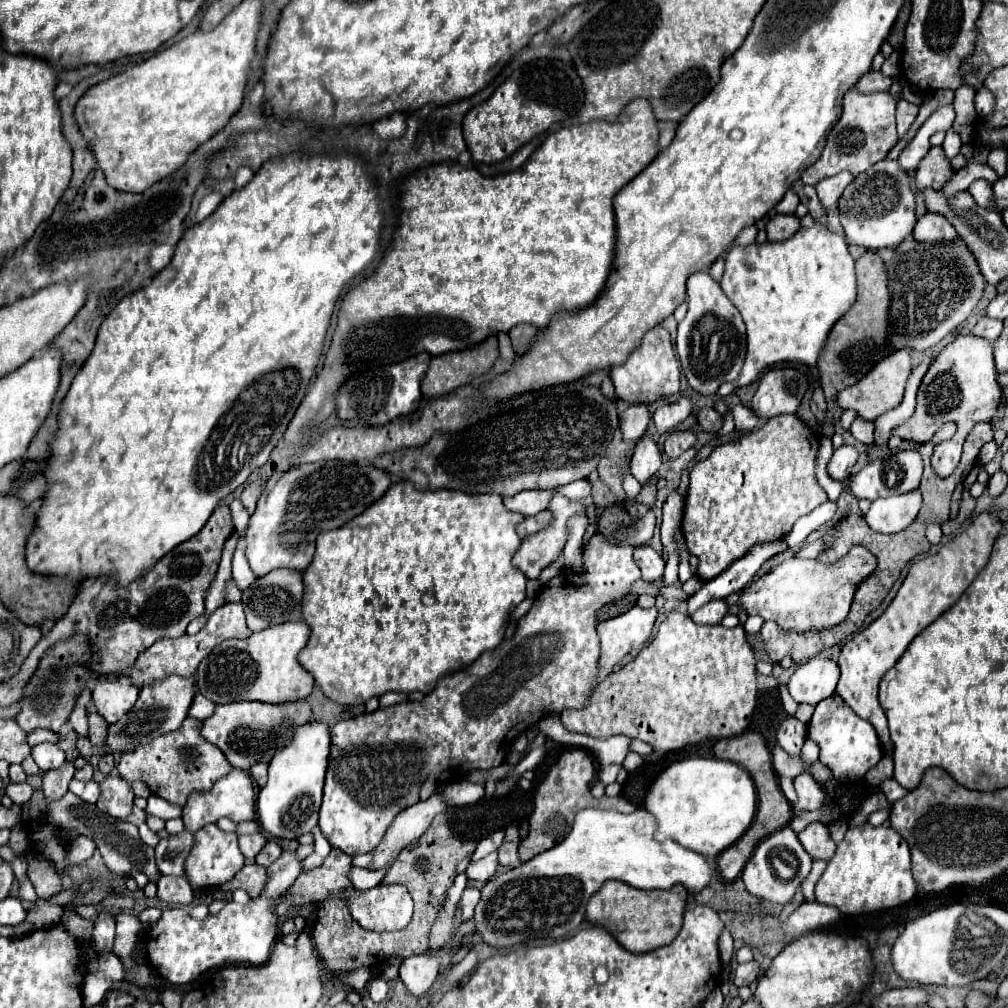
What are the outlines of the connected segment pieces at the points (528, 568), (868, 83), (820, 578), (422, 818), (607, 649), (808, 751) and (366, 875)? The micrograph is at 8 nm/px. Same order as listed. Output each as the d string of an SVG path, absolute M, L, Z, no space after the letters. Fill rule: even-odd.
M554 494L548 510L552 512L552 522L540 532L524 538L522 546L514 554L514 564L526 574L526 578L538 578L546 566L558 560L568 540L568 520L576 514L584 514L586 504Z
M870 70L868 74L864 74L864 76L858 80L858 84L856 84L856 88L858 88L860 92L864 92L864 94L888 92L890 86L892 86L892 78L884 76L882 72L872 72L872 70Z
M852 546L846 558L840 558L834 564L824 564L818 558L792 556L746 586L740 594L740 606L744 606L750 616L758 614L764 620L776 622L784 632L798 630L804 634L828 630L846 620L856 588L876 570L876 566L876 556L864 546Z
M436 792L426 802L418 802L402 810L394 818L392 826L386 830L382 842L372 850L372 868L382 870L390 866L390 862L400 854L400 850L416 842L428 830L428 824L432 824L434 816L444 808L446 804L442 796Z
M630 608L628 612L604 620L596 626L596 632L608 632L608 636L604 636L602 640L602 648L600 648L600 660L598 660L598 676L596 682L592 684L592 688L596 684L600 684L608 672L614 668L616 662L620 662L627 654L635 654L637 656L645 643L650 638L652 626L656 620L656 608ZM618 630L618 634L614 634Z
M806 740L806 744L804 744L800 756L802 756L802 760L804 760L806 764L810 764L810 762L816 762L816 760L818 760L818 750L820 750L820 748L816 746L816 742Z
M354 866L348 876L354 882L354 888L360 890L360 892L364 892L364 890L370 890L370 888L378 886L380 878L384 878L384 874L386 874L386 870L382 870L382 872L370 872L366 868L356 868Z

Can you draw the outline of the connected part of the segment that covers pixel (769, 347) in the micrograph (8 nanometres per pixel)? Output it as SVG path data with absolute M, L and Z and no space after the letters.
M814 222L810 228L800 228L784 242L764 242L750 246L732 246L726 252L726 270L722 276L722 290L740 310L746 324L746 360L740 376L718 388L720 396L732 394L736 388L758 380L760 372L776 364L806 364L816 366L828 332L856 302L856 272L854 258L848 252L842 234L830 232L824 224Z

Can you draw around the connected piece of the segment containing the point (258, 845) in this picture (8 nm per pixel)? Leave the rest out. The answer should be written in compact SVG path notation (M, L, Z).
M262 832L250 834L250 836L240 836L240 850L246 856L246 862L254 862L254 856L262 850L266 838L262 836Z

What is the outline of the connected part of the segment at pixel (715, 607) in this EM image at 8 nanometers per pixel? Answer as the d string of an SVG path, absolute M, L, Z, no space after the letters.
M712 600L712 602L708 602L706 606L698 608L690 618L692 618L696 624L718 626L726 614L728 614L728 606L724 604L724 600Z

